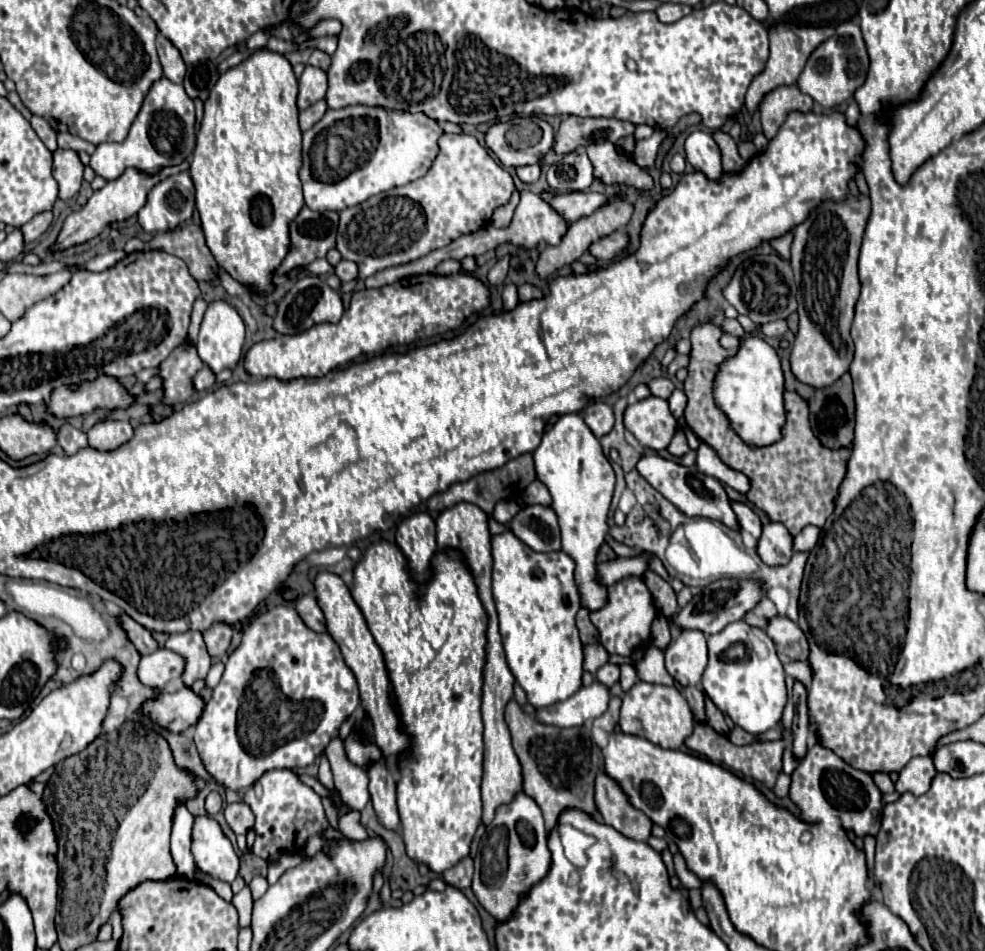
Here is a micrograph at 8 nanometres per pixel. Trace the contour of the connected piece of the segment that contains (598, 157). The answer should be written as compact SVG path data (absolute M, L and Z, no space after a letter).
M604 141L586 147L586 153L594 167L594 177L604 185L626 185L640 193L648 193L654 187L654 179L646 169L634 163L632 157L620 153L616 145Z

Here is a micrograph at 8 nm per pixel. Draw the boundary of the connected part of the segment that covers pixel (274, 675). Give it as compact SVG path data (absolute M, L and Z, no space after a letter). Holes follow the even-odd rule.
M278 605L262 615L258 615L242 633L242 643L238 645L238 649L228 657L226 661L226 671L222 675L222 681L218 683L218 687L214 687L212 691L212 699L206 703L204 707L204 713L196 725L196 731L194 731L194 743L198 747L198 753L200 753L200 759L206 767L206 771L212 775L212 779L226 787L226 789L232 789L232 791L244 791L248 789L250 785L254 785L266 771L272 771L272 769L296 769L296 767L308 767L314 763L314 759L320 757L320 753L326 749L326 745L338 735L342 723L356 711L358 707L358 685L356 685L356 679L352 675L352 671L346 667L344 659L342 659L342 653L338 649L338 645L332 641L332 637L328 633L316 633L312 629L308 629L304 625L304 621L300 619L300 615L296 613L294 607L284 607L284 605ZM310 701L314 701L312 709L318 705L318 709L322 711L310 711L306 707L310 707Z

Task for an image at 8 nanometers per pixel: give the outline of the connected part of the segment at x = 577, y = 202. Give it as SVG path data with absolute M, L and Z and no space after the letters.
M542 193L542 199L548 201L560 215L564 215L566 221L576 221L580 217L588 217L598 207L610 203L610 197L606 197L602 193L566 193L566 195Z

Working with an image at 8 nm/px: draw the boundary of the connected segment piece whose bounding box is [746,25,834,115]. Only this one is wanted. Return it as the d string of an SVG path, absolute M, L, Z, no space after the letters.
M776 25L770 29L770 59L766 63L764 73L760 73L752 85L748 87L746 93L746 107L748 113L754 115L754 111L758 109L760 101L764 99L764 95L768 95L770 91L774 91L776 87L782 85L796 85L798 75L802 73L810 53L828 37L832 37L834 27L788 27L788 25Z

